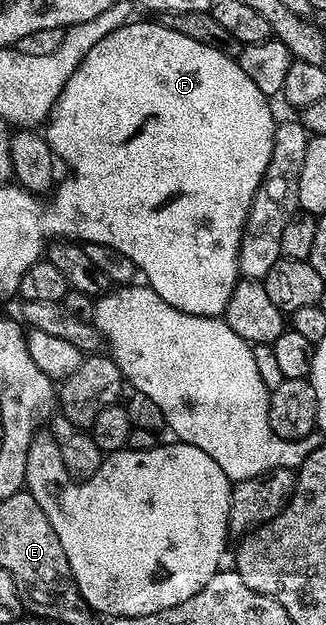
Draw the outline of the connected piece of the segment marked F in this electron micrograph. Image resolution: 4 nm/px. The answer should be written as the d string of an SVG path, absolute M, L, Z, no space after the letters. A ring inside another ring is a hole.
M132 20L117 28L117 32L109 32L105 40L100 40L89 51L89 56L81 60L77 72L69 76L69 84L65 84L59 101L51 110L51 117L45 123L45 137L55 158L64 167L71 163L71 158L79 158L79 234L74 241L117 248L117 252L122 252L124 256L129 256L129 260L133 260L136 271L142 277L143 274L147 277L144 278L146 285L157 292L161 300L165 300L165 304L173 304L173 308L190 312L193 316L217 318L226 315L231 287L241 280L238 261L243 230L247 227L247 217L253 198L257 196L257 188L267 175L277 117L271 111L272 103L269 98L249 80L236 59L225 56L225 52L217 52L217 48L209 48L209 44L200 44L197 40L189 40L189 36L181 36L181 32L164 26L162 21L151 21L155 22ZM226 254L231 262L222 262L219 259Z

